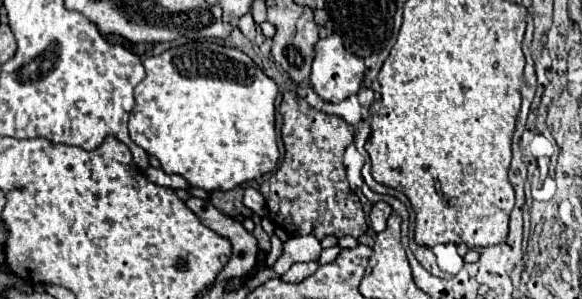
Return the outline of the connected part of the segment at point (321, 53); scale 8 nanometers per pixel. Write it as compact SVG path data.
M333 33L327 35L325 39L319 39L319 43L315 45L315 61L313 61L313 71L311 71L311 85L315 89L315 93L331 103L339 103L343 99L347 99L349 95L355 95L361 89L363 83L363 75L365 75L365 63L361 57L349 53L343 47L343 39Z

